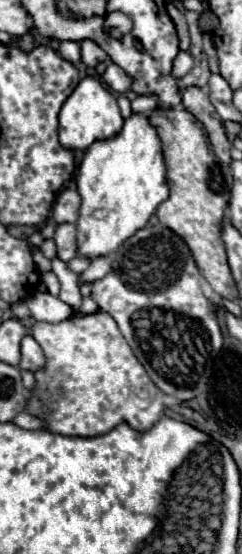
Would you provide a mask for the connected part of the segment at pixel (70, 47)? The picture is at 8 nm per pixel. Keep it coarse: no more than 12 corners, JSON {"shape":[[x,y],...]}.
{"shape":[[61,42],[59,54],[77,64],[81,60],[79,42]]}

